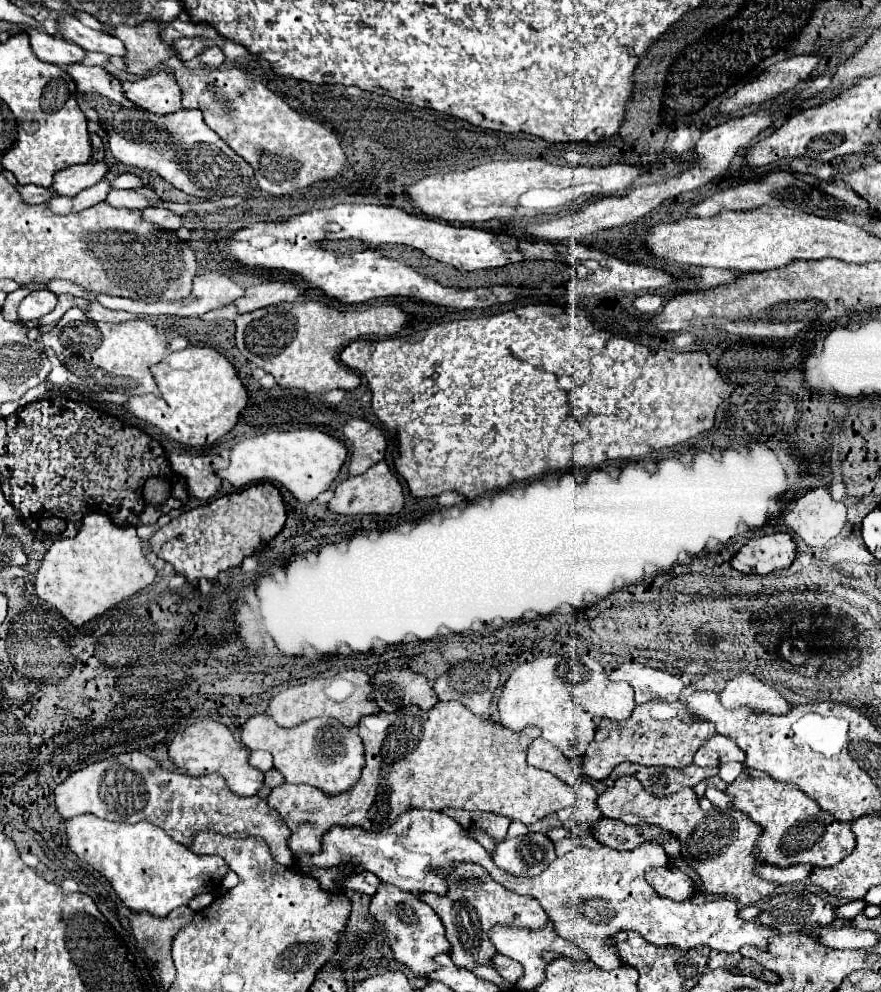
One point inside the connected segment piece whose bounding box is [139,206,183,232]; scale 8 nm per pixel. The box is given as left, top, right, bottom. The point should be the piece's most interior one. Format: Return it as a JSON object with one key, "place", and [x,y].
{"place":[167,220]}

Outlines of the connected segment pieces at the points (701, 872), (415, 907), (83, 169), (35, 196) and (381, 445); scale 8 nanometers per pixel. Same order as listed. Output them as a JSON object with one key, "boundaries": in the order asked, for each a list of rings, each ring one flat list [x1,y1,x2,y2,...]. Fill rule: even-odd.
{"boundaries":[[[623,776,615,780,615,786,607,788,599,796,597,804,607,818,623,820,625,824,659,826,681,842,681,854,685,854,687,864,695,868,699,876,699,880,695,880,695,892,689,898,691,904,695,904,699,892,707,892,719,896,733,896,735,900,739,900,739,906,751,906,773,894,777,888,775,882,761,880,753,874,753,866,761,864,753,854,755,840,761,836,761,828,747,816,743,816,743,812,735,812,731,808,713,808,705,812,699,808,699,798,691,788,681,790,679,794,669,798,659,798,645,792,639,780,635,780,635,776],[687,850,691,850,691,856,687,854]],[[381,882,371,900,369,910,377,920,381,920,385,924,395,960,405,964,407,968,411,968,415,972,415,976,427,976,429,970,435,970,433,956,439,952,449,952,449,942,445,938,443,922,433,912,433,908,419,898,419,894,403,892,391,884]],[[85,162,79,166,71,166,55,172,51,190,55,192,55,196,75,196,79,190,89,188,99,180,103,180,105,174,107,174,105,162]],[[17,184,15,188,17,188,17,192,21,192,23,200,25,202,31,202,31,204,43,204,49,198,53,198,53,192,49,188,41,188,41,186,21,186,21,184]],[[359,418,347,422,343,426,343,436,345,436,345,444,351,450,351,458,347,466,349,476,363,474,367,468,383,460,387,438,371,422]]]}

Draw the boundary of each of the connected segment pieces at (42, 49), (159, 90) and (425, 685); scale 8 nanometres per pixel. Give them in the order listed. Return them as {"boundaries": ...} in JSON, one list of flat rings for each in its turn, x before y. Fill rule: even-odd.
{"boundaries":[[[7,22,7,24,11,26,11,30,9,30,11,36,27,32,35,56,39,60,43,60,43,62,65,66,65,64,81,62,83,56,85,56,83,48,79,48,77,44,71,44,71,42,63,40,63,38,49,36,47,32,41,32,41,30,33,28,33,26,27,26,27,24,13,24,13,22],[15,28,19,28,19,30,15,30]],[[157,72,125,86,125,96,153,114,171,114,181,108,181,90,173,74]],[[405,670,377,672,373,686,375,690,371,698,385,712,395,712,401,706,411,706,411,704,427,712,437,704,437,694,423,674,405,672]]]}

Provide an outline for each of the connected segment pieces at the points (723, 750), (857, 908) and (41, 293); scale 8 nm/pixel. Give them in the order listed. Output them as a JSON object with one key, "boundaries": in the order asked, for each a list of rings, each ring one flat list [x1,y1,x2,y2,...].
{"boundaries":[[[715,734,707,744,695,754,697,766,721,766,725,762,745,764,745,752,737,746,735,740]],[[859,900,859,902,847,902,847,904,841,904,835,908,835,914,841,916,841,918,851,918,851,916,857,916,861,914,861,910,865,908,865,900]],[[39,288,39,290,33,290,29,296,23,298,23,302,19,304,19,310,17,310,17,316,19,316,19,322,21,324,27,324,31,320,37,320,41,318,43,314,51,312,57,304,57,296,47,290,47,288]]]}

